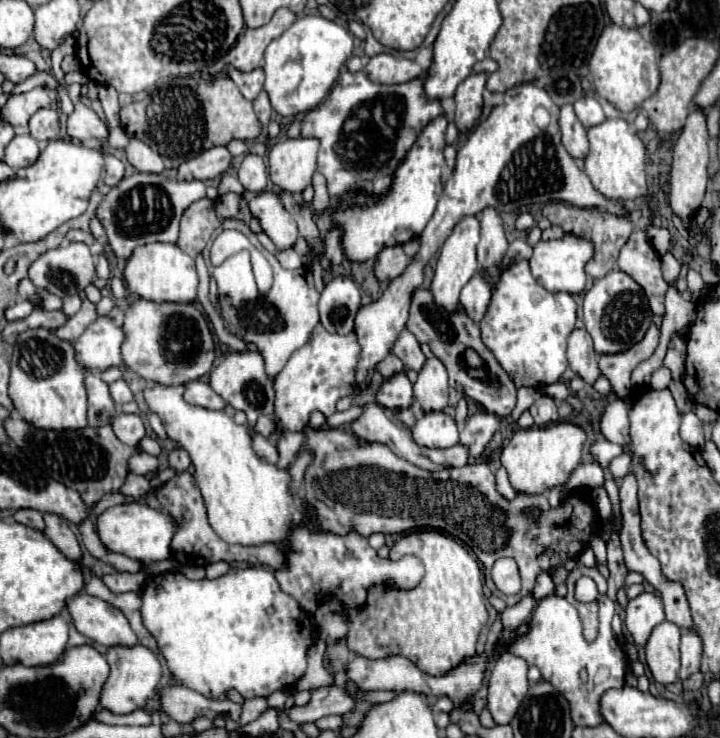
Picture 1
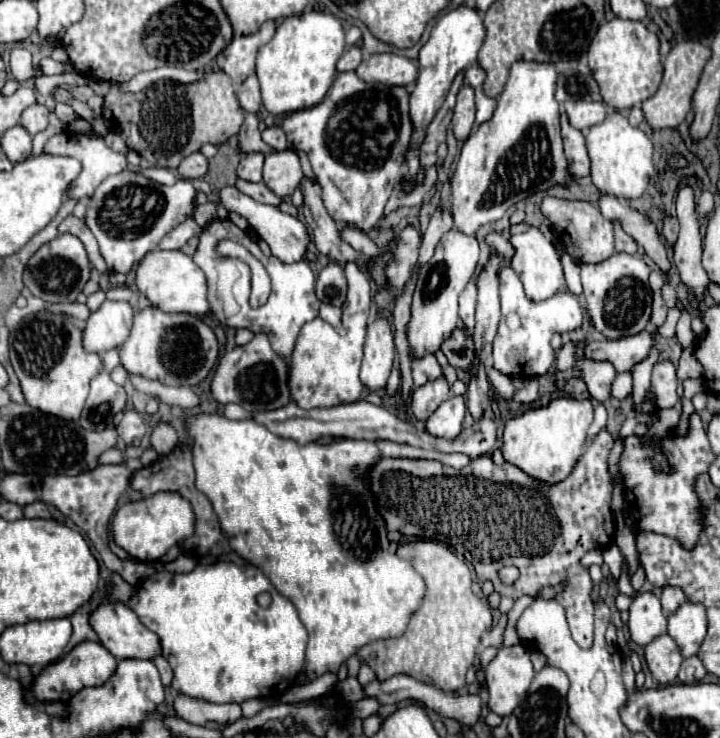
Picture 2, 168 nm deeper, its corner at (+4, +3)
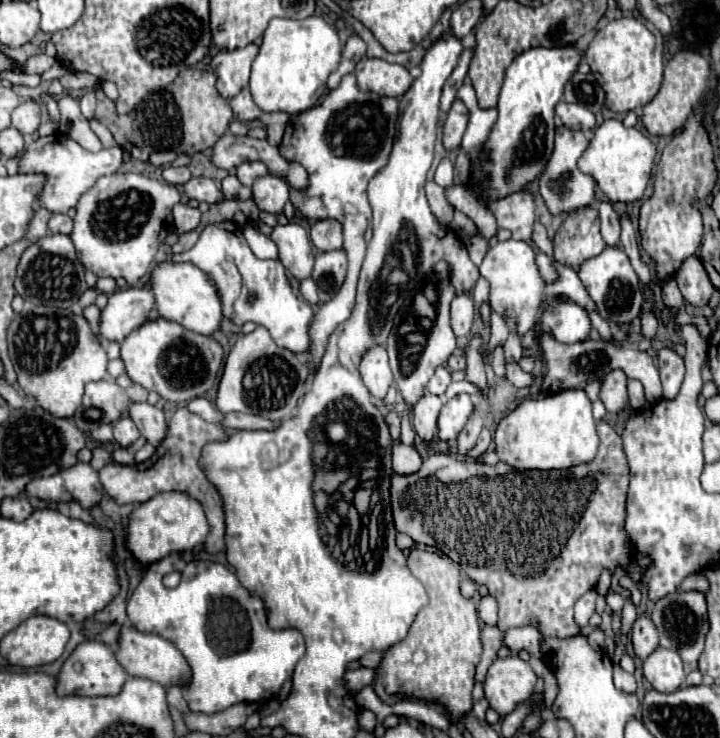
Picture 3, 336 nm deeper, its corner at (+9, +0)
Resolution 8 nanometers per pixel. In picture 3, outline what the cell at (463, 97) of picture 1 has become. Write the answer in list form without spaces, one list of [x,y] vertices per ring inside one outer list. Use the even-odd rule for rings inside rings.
[[[456,99],[452,103],[452,109],[448,111],[448,117],[444,123],[444,147],[448,151],[456,149],[462,143],[462,135],[466,131],[466,125],[468,125],[468,109],[462,101]]]

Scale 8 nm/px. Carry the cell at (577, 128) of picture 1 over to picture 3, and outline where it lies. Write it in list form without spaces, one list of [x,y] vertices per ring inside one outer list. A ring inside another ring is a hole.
[[[564,125],[556,127],[556,141],[554,141],[554,153],[546,165],[546,171],[540,177],[540,193],[550,209],[550,213],[570,213],[576,211],[580,207],[588,207],[594,203],[594,185],[596,181],[590,175],[584,175],[578,169],[578,159],[582,155],[582,151],[586,149],[588,139],[582,131],[572,131],[566,129]]]

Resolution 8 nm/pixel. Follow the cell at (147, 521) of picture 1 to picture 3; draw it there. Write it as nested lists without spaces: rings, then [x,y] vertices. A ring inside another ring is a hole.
[[[178,491],[158,493],[152,499],[136,505],[136,509],[132,511],[126,529],[126,549],[142,565],[150,565],[168,557],[170,553],[180,553],[200,547],[206,539],[206,533],[208,533],[208,523],[202,505],[198,501]]]

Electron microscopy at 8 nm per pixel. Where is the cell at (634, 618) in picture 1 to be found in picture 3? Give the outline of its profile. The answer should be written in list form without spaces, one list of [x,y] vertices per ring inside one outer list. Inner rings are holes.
[[[638,615],[634,625],[632,625],[632,645],[634,645],[634,653],[640,659],[646,659],[652,651],[658,649],[658,629],[656,625],[650,621],[650,615]]]

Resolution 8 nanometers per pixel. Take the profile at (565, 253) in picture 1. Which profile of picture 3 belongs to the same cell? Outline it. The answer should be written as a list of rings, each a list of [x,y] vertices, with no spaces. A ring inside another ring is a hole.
[[[498,241],[496,245],[492,245],[480,265],[480,275],[488,279],[490,283],[490,305],[496,313],[500,313],[510,329],[510,337],[504,343],[504,353],[506,353],[506,361],[520,361],[522,357],[522,347],[520,347],[520,335],[526,333],[532,325],[534,319],[540,311],[542,305],[542,289],[544,289],[544,281],[542,275],[538,273],[538,265],[536,265],[536,253],[530,245],[526,245],[526,241]]]

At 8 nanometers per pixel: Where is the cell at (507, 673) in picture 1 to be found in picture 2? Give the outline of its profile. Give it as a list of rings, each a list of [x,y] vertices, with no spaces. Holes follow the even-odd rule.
[[[517,644],[511,648],[507,648],[507,646],[499,648],[497,656],[489,662],[489,666],[485,670],[485,678],[487,678],[487,686],[489,686],[489,708],[493,712],[497,712],[499,716],[509,716],[519,706],[519,702],[527,696],[533,676],[535,676],[535,670],[529,660],[527,646]]]

